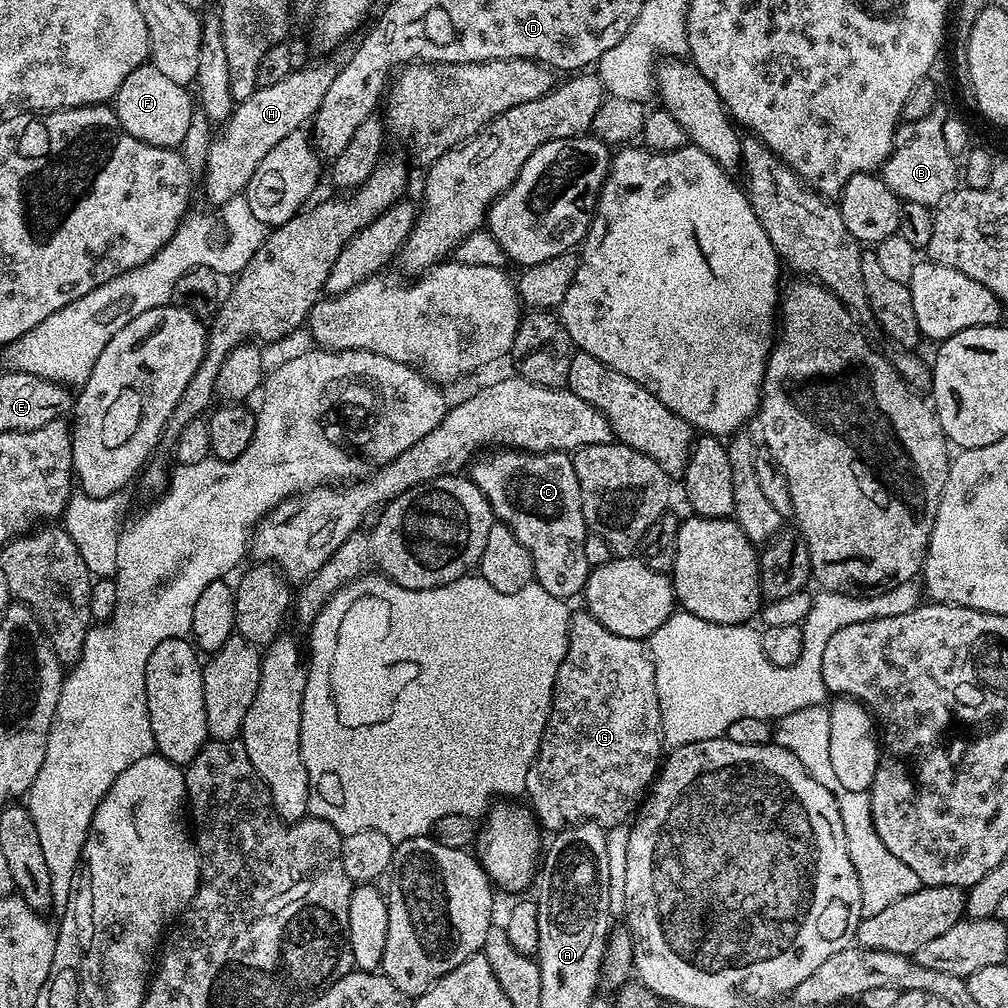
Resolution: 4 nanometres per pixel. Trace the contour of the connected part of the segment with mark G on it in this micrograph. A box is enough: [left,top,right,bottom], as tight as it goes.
[526,610,665,834]

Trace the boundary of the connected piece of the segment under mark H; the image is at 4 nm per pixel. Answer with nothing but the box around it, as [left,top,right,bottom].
[202,64,337,202]

